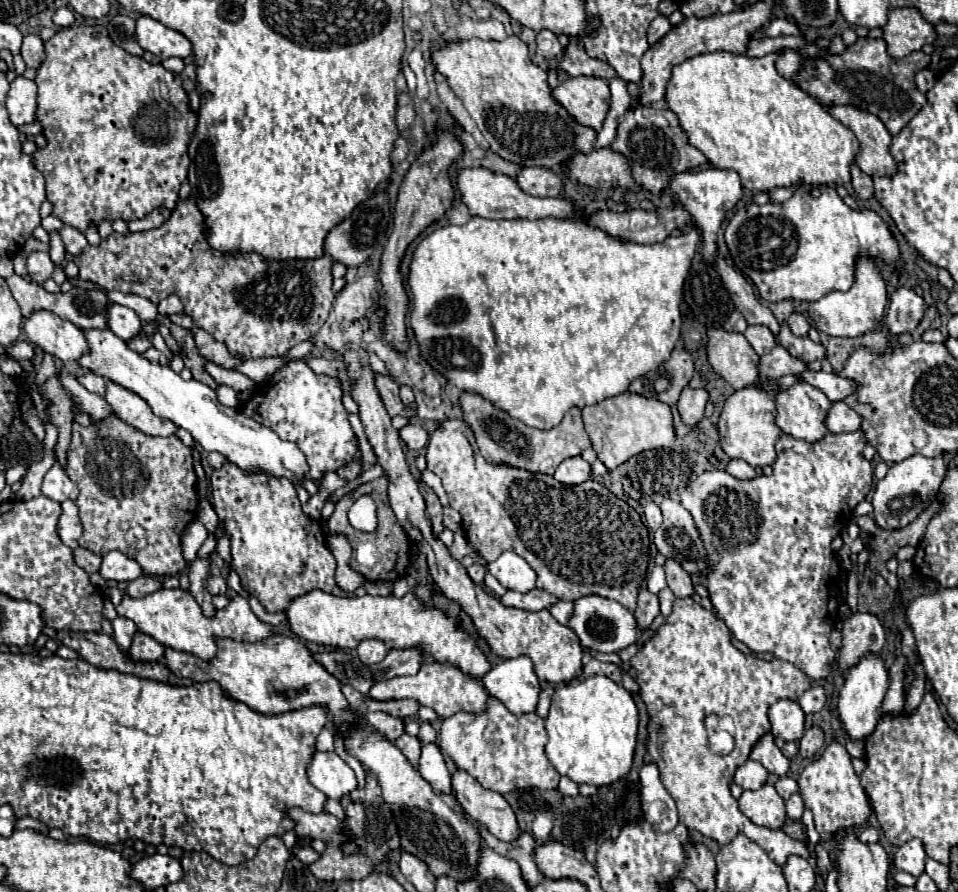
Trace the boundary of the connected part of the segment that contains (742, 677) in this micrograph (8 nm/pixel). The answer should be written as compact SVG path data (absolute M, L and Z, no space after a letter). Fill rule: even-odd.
M682 598L682 600L676 600L674 602L674 610L672 610L672 614L666 618L666 622L658 628L658 632L640 648L640 652L630 660L630 664L632 664L632 668L636 670L636 682L638 682L638 686L640 686L640 696L642 696L642 700L644 700L644 704L646 704L646 710L648 710L648 742L646 742L646 754L644 754L644 764L650 764L650 762L654 762L656 766L658 766L658 770L660 770L660 780L662 780L662 784L664 784L664 788L668 790L668 794L674 798L674 802L676 802L676 808L678 808L678 816L680 816L680 824L684 824L688 830L698 830L702 836L708 836L708 838L712 838L712 840L716 840L720 846L726 846L728 842L732 842L734 838L736 838L736 834L744 834L744 836L748 836L752 842L756 842L776 864L784 864L786 862L786 858L788 858L788 854L796 854L796 856L802 856L802 858L808 858L810 856L810 852L808 852L808 848L806 848L806 844L802 844L800 840L792 840L790 836L786 836L782 830L770 830L770 828L764 828L764 826L758 826L758 824L754 824L754 822L750 822L742 812L740 812L740 808L738 808L738 802L736 802L736 798L730 794L730 782L732 782L732 774L734 774L734 770L736 770L736 766L740 766L740 764L744 764L746 760L748 760L748 756L750 756L750 750L752 750L752 746L764 736L764 734L768 734L770 732L770 722L768 722L768 708L774 704L774 702L778 702L778 700L782 700L782 698L788 698L788 700L798 700L806 690L810 690L812 688L812 678L808 678L800 668L796 668L792 662L786 662L786 660L778 660L778 658L772 658L772 660L762 660L762 658L758 658L758 656L752 656L752 654L744 654L744 652L740 652L734 644L732 644L732 634L730 634L730 630L728 630L728 626L714 614L714 612L710 612L710 610L706 610L706 608L702 608L698 602L694 602L692 598ZM708 714L716 714L716 716L724 716L724 714L728 714L728 716L732 716L732 720L734 720L734 724L738 724L738 728L736 728L736 746L734 746L734 750L730 752L730 754L726 754L726 756L718 756L718 754L714 754L712 750L710 750L710 746L708 746L708 734L706 734L706 726L704 726L704 718L708 716Z

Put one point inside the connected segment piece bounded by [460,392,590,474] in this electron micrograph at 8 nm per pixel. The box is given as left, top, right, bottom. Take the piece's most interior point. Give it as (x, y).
(500, 438)

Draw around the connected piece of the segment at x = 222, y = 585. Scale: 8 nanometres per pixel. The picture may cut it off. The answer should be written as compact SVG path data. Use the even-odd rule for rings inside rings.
M210 576L208 578L208 592L212 596L218 596L218 594L226 594L228 586L226 586L226 580L222 576Z

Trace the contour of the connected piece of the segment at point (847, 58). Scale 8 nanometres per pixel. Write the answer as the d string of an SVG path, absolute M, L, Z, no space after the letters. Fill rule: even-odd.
M858 38L856 44L846 48L844 54L830 54L822 60L806 58L804 70L796 76L798 86L816 98L820 104L850 104L864 112L876 114L888 132L898 134L926 104L926 96L918 92L914 74L930 64L930 56L924 52L912 52L904 58L890 58L882 38Z

